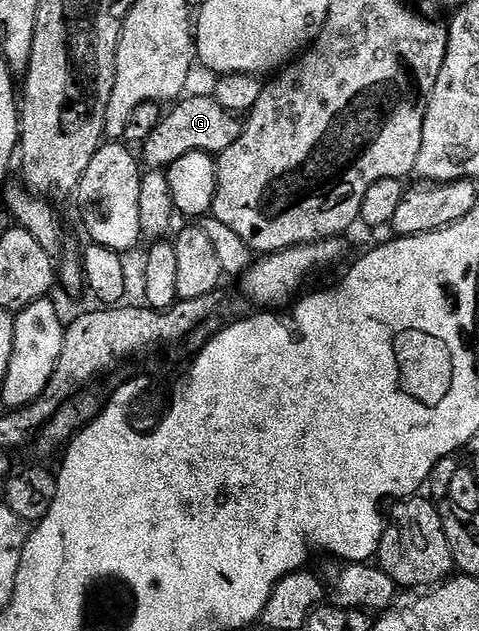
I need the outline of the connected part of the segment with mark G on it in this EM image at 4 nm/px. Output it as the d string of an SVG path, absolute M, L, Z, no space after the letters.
M213 96L186 98L176 101L164 113L161 124L157 124L157 128L153 128L153 136L149 136L149 140L142 142L141 158L148 167L172 166L177 160L181 160L181 156L185 156L189 152L205 152L217 156L222 150L229 148L229 144L233 144L233 140L237 140L237 136L241 136L243 122L236 115L221 108L221 104Z

